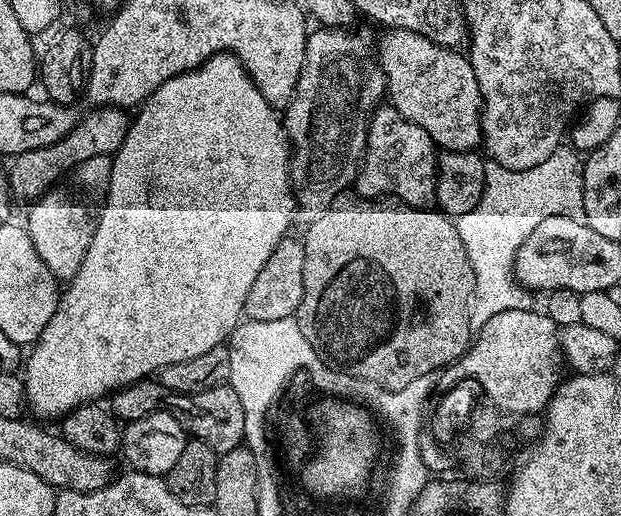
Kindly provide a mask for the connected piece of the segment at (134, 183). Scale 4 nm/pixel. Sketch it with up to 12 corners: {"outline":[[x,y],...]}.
{"outline":[[231,54],[111,157],[22,368],[63,418],[214,350],[298,216]]}

